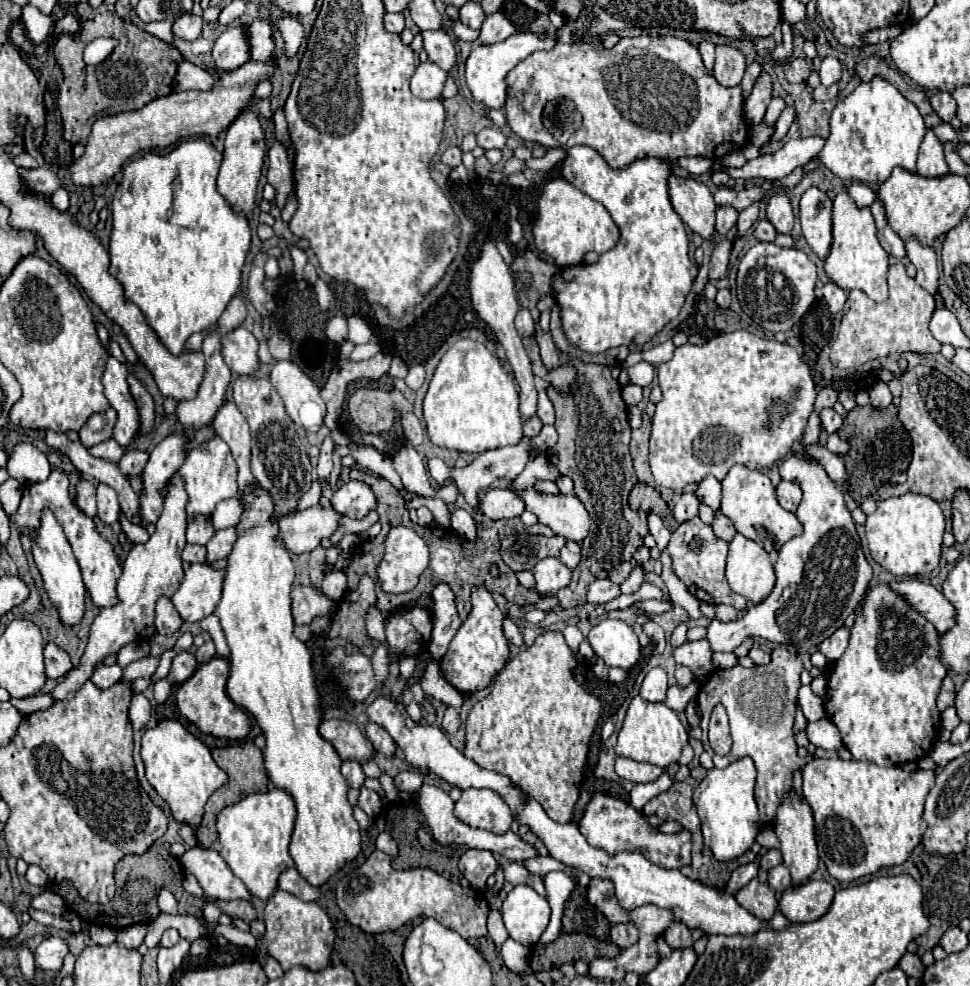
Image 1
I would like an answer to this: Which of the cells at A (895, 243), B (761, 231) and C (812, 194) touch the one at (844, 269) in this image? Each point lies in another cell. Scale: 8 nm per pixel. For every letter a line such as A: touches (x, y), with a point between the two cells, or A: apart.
A: touches (876, 234)
B: apart
C: touches (832, 229)

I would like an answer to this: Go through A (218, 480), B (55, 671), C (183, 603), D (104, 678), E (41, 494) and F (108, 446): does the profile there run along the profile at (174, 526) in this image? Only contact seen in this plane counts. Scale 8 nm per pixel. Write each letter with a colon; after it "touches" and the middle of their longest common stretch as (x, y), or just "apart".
A: touches (186, 492)
B: touches (66, 675)
C: touches (179, 584)
D: touches (94, 669)
E: touches (115, 589)
F: apart

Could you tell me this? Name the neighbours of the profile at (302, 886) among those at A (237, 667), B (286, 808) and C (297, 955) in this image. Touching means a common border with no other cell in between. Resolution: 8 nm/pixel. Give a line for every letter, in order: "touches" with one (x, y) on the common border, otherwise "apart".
A: touches (306, 880)
B: touches (280, 875)
C: touches (296, 896)

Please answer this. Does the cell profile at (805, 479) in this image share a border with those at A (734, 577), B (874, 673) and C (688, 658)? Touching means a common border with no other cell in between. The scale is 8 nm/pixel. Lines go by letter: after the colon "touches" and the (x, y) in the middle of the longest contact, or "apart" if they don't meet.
A: touches (772, 587)
B: touches (862, 598)
C: touches (709, 645)

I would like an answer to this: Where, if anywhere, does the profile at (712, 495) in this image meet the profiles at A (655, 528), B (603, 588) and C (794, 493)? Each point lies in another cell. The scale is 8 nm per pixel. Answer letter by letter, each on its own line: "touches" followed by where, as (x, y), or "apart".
A: apart
B: apart
C: apart

